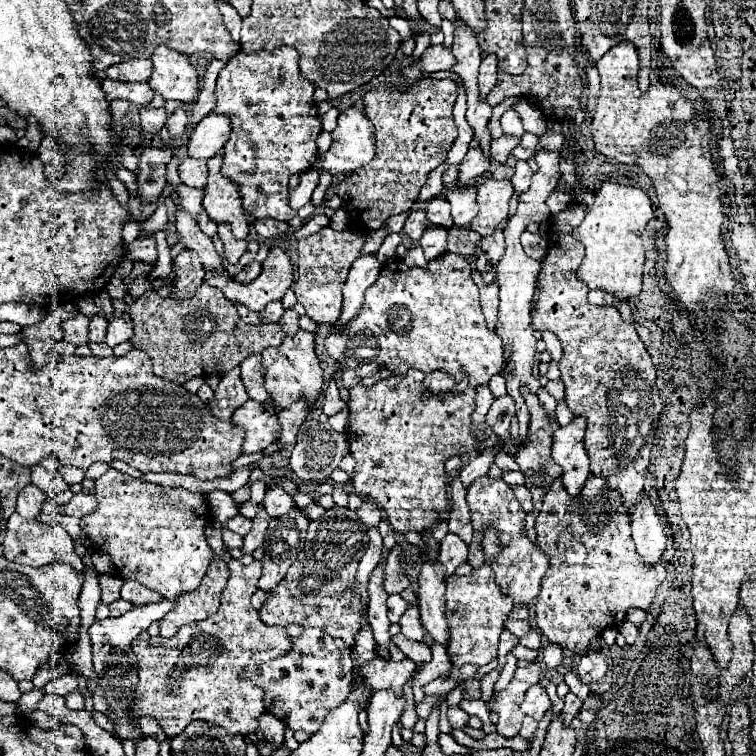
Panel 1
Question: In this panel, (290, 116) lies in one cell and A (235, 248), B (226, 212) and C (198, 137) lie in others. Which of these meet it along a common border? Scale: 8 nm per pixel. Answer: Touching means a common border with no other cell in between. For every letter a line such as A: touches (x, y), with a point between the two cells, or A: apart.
A: apart
B: touches (235, 185)
C: touches (230, 126)

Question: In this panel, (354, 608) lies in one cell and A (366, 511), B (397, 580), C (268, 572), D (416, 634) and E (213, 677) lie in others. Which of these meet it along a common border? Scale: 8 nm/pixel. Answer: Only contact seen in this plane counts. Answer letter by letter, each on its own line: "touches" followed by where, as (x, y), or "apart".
A: touches (361, 520)
B: apart
C: touches (294, 559)
D: apart
E: touches (268, 623)

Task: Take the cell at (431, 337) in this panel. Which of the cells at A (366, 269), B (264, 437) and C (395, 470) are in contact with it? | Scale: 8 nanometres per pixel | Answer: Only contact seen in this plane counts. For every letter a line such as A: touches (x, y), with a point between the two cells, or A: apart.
A: touches (363, 300)
B: apart
C: touches (443, 371)

